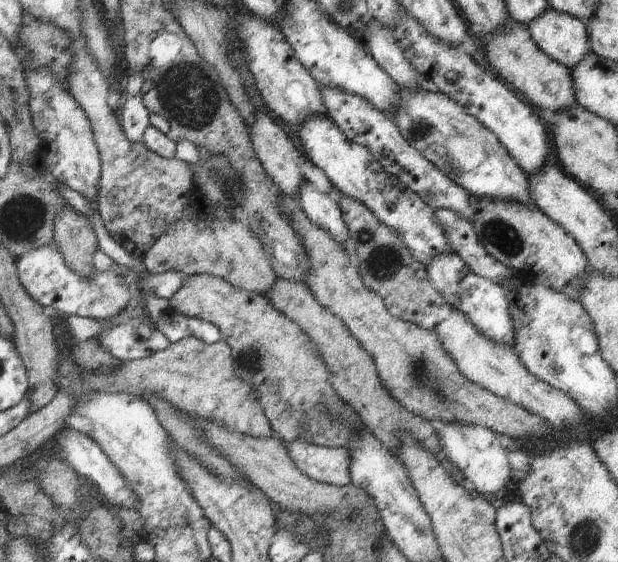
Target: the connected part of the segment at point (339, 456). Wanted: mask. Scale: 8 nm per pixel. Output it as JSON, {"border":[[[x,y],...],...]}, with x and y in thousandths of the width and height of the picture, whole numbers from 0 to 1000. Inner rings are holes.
{"border":[[[455,783],[481,835],[516,859],[555,867],[568,859],[560,795],[534,797],[487,783]]]}

